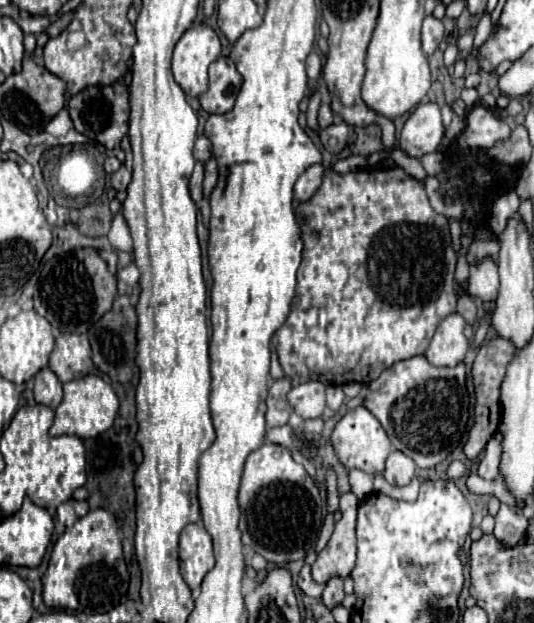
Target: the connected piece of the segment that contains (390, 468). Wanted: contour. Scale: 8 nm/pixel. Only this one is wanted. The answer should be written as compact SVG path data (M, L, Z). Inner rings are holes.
M395 450L395 452L391 452L389 454L389 458L387 458L387 462L385 462L385 480L389 482L389 484L393 484L393 486L403 486L403 484L409 484L411 482L411 478L415 476L415 470L417 470L417 466L415 466L415 462L409 458L409 456L405 456L403 452L399 452L399 450Z

